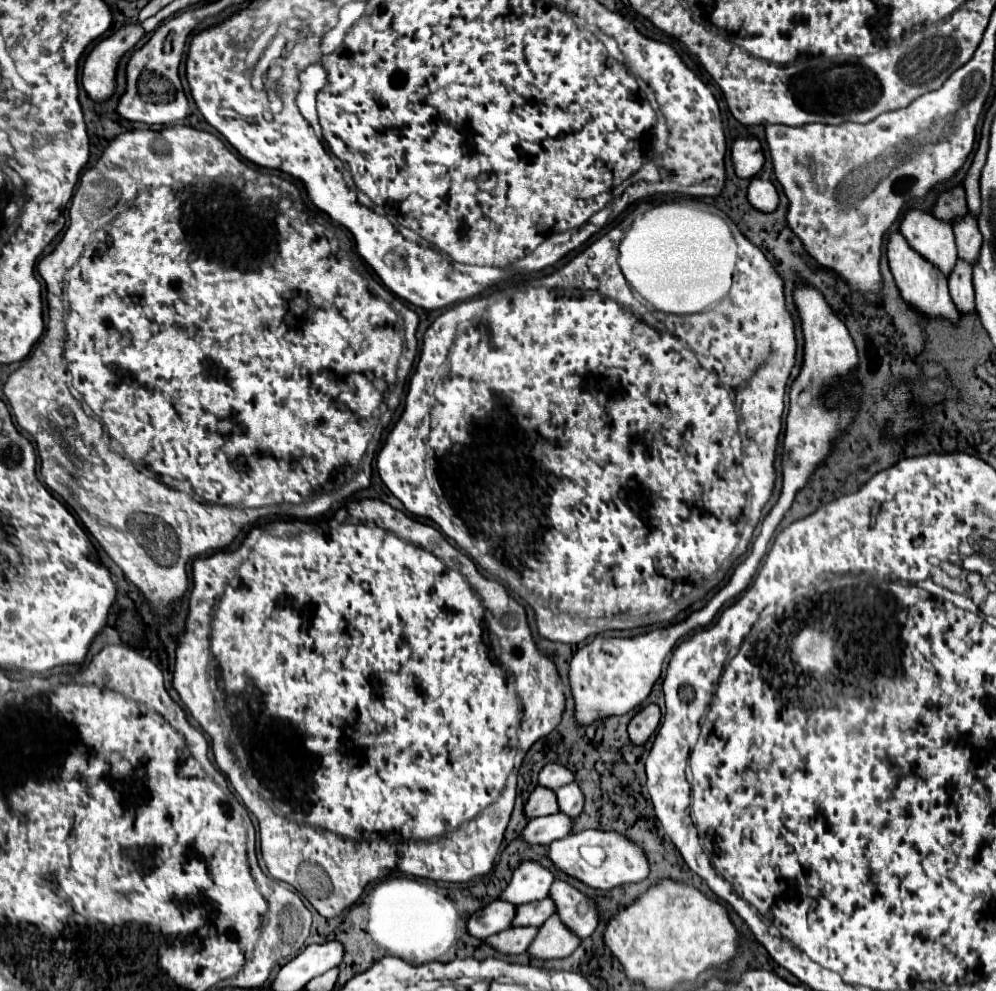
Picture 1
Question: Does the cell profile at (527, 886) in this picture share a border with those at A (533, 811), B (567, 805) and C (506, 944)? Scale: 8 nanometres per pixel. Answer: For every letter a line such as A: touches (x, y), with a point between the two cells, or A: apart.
A: apart
B: apart
C: apart

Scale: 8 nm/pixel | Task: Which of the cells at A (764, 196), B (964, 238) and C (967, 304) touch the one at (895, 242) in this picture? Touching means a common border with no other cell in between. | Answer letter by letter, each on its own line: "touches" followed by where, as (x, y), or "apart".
A: apart
B: apart
C: touches (951, 296)

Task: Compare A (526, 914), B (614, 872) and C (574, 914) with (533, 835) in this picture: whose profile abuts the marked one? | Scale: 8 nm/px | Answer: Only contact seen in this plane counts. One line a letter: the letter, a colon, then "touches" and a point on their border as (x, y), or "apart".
A: apart
B: touches (560, 837)
C: apart

